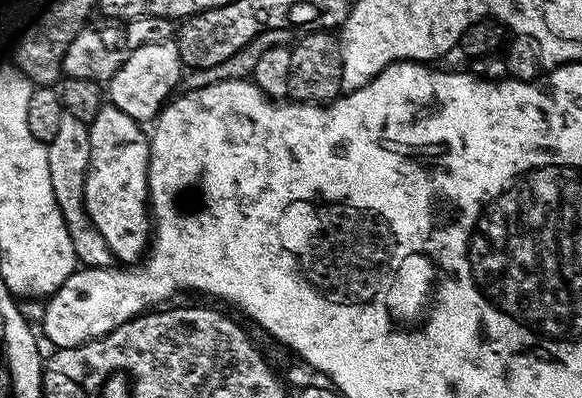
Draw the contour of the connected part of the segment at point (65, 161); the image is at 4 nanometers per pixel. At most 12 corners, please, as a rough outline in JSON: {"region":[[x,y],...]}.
{"region":[[67,112],[47,145],[52,192],[79,263],[109,268],[83,192],[90,129]]}

